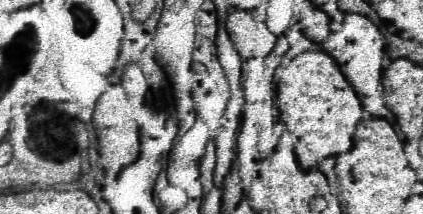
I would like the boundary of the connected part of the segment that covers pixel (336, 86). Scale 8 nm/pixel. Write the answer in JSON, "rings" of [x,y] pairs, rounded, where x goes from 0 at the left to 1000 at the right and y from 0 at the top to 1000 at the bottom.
{"rings":[[[764,234],[721,243],[664,327],[655,495],[664,523],[660,551],[683,617],[712,654],[740,729],[749,729],[745,766],[721,766],[721,785],[745,785],[754,748],[830,701],[835,617],[858,533],[835,402],[816,374],[801,299]]]}

